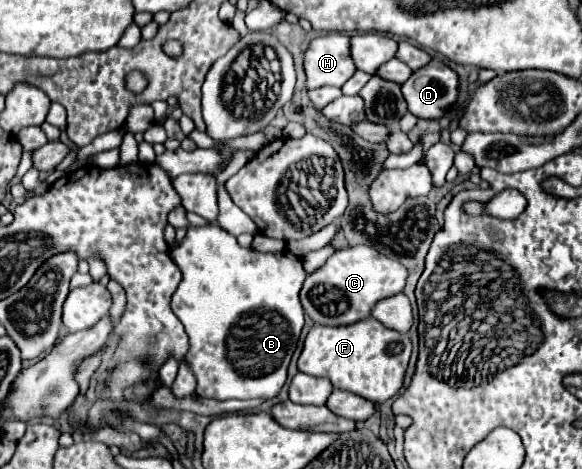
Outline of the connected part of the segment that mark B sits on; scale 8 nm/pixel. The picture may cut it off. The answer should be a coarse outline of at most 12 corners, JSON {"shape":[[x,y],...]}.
{"shape":[[190,226],[172,312],[196,394],[274,398],[304,326],[288,250]]}

